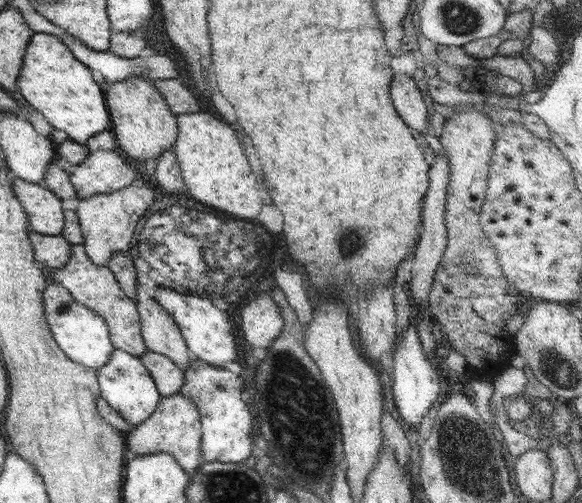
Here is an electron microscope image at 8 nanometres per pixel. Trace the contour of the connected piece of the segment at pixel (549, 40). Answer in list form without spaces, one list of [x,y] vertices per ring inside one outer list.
[[[533,24],[530,31],[531,42],[528,46],[530,56],[542,63],[546,67],[548,74],[554,74],[558,69],[558,42],[554,39],[554,35],[548,32],[545,28],[540,28]]]

